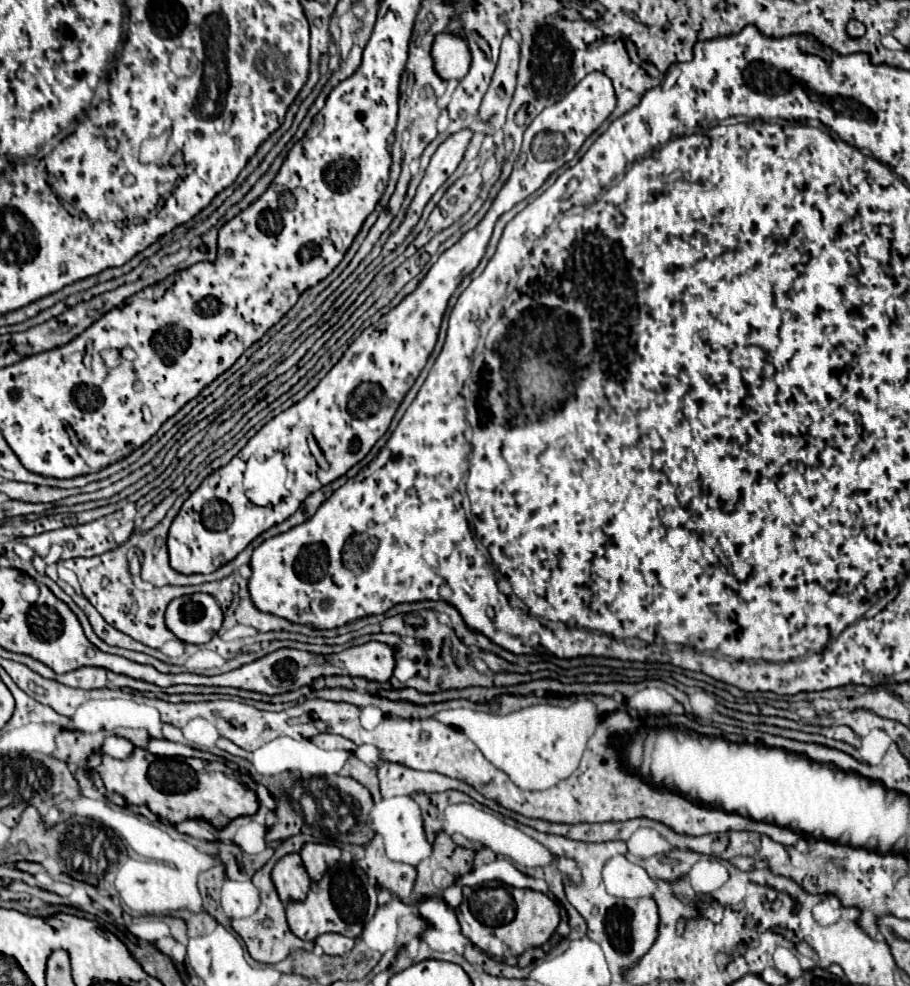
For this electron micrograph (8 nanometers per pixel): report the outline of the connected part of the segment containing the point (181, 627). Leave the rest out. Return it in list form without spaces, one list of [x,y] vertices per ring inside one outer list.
[[[206,593],[184,595],[170,601],[166,609],[166,627],[184,643],[204,645],[222,625],[222,611],[214,597]]]

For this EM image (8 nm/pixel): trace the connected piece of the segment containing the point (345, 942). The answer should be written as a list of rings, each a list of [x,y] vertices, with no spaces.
[[[326,933],[316,939],[316,945],[320,945],[326,955],[344,955],[354,947],[354,939],[342,937],[338,933]]]

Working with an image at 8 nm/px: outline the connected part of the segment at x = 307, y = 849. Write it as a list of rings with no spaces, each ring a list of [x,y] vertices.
[[[322,843],[304,845],[300,851],[300,857],[312,881],[320,881],[328,869],[336,867],[342,861],[342,853],[338,847],[322,845]]]

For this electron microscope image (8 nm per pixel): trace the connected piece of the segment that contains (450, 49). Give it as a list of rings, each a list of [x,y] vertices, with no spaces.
[[[452,23],[448,31],[438,33],[434,37],[432,61],[434,61],[434,71],[442,81],[460,81],[462,77],[466,77],[472,63],[472,55],[464,39],[464,31],[456,23]]]

